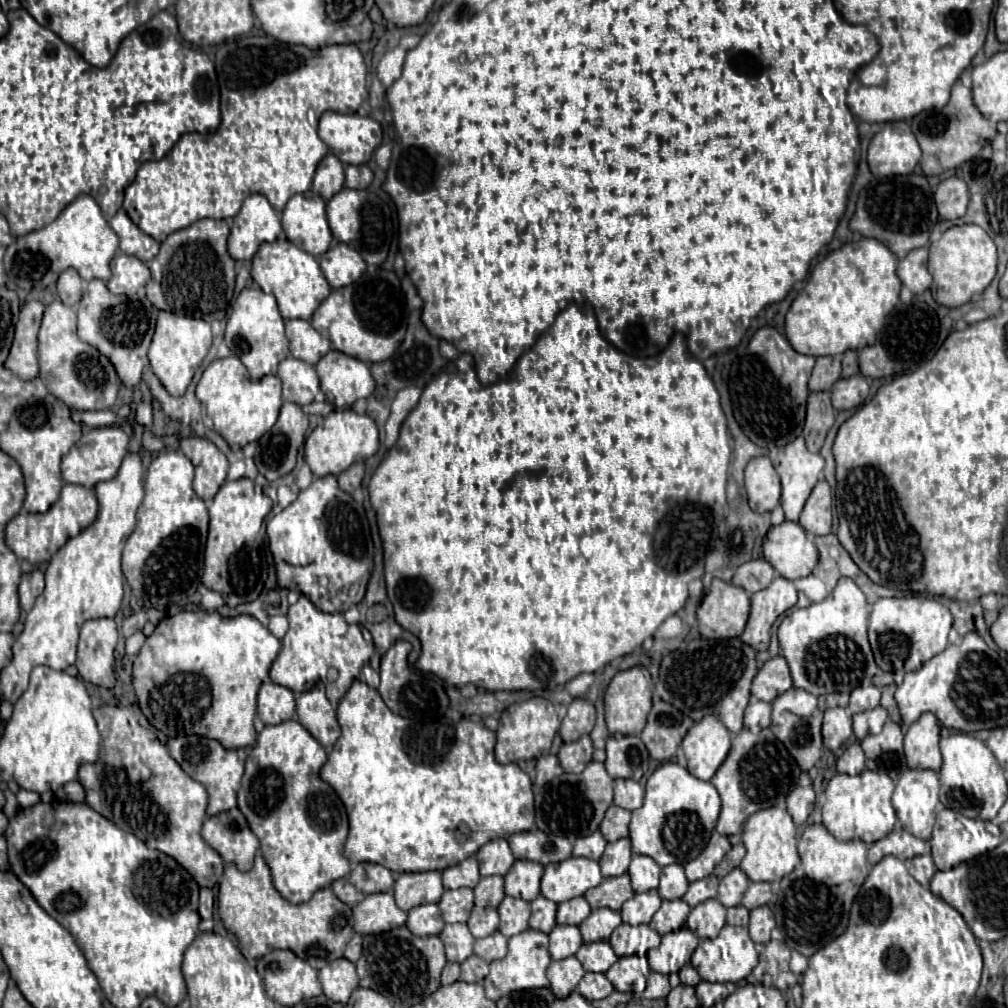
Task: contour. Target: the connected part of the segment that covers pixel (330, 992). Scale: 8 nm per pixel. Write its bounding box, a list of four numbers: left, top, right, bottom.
[318,959,358,1005]

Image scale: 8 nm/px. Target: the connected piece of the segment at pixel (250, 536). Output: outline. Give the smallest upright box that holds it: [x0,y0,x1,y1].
[204,479,272,607]

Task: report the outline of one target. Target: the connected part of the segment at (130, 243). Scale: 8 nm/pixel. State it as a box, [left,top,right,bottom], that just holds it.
[110,209,158,261]

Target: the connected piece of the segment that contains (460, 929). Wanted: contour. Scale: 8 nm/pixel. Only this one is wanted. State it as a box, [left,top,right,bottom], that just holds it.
[440,923,474,963]

